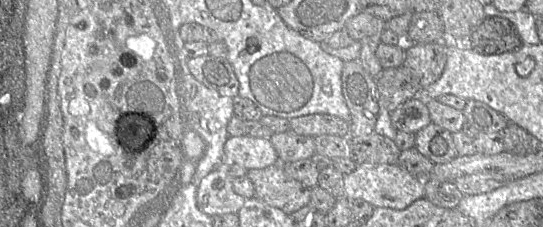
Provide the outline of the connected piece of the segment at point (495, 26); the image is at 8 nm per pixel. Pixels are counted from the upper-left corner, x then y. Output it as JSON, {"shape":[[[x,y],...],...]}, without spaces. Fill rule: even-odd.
{"shape":[[[486,16],[483,21],[472,31],[467,41],[461,43],[466,43],[472,49],[484,55],[499,55],[506,52],[512,52],[519,50],[524,45],[524,41],[515,24],[506,18],[499,16]]]}

